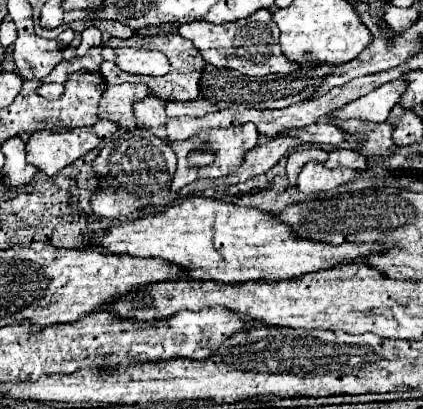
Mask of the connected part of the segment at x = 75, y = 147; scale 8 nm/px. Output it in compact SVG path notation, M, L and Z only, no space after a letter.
M98 120L94 126L86 126L86 128L74 128L70 132L62 132L62 134L54 134L54 132L38 132L32 134L26 142L26 158L32 166L38 166L40 172L44 172L46 176L54 176L58 174L64 166L72 164L74 160L78 160L80 156L84 156L88 150L96 148L98 144L102 144L106 138L110 138L114 132L118 130L116 122L110 120Z

